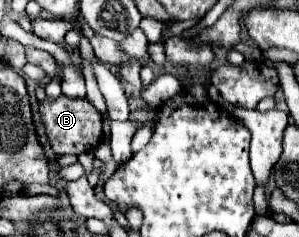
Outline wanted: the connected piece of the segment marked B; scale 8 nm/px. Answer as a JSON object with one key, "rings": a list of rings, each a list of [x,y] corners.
{"rings":[[[46,98],[46,102],[40,104],[40,114],[42,122],[46,124],[46,134],[48,142],[52,144],[54,152],[58,156],[62,154],[82,154],[98,146],[102,138],[102,116],[100,112],[88,102],[88,100],[78,100],[78,98]]]}

